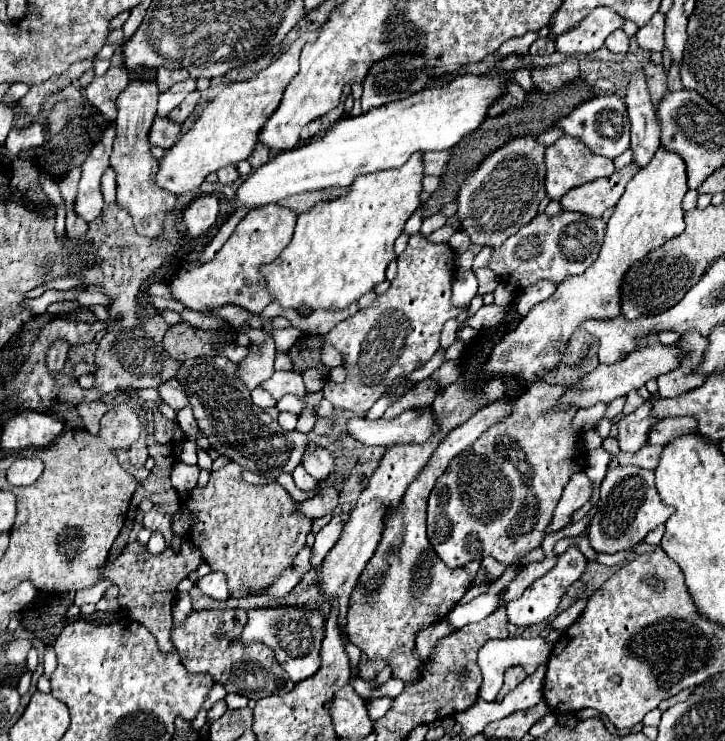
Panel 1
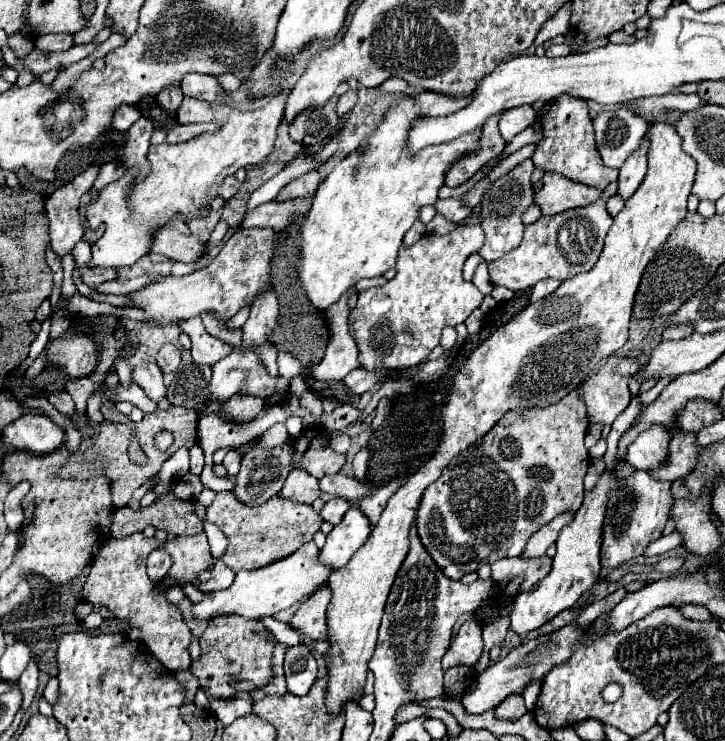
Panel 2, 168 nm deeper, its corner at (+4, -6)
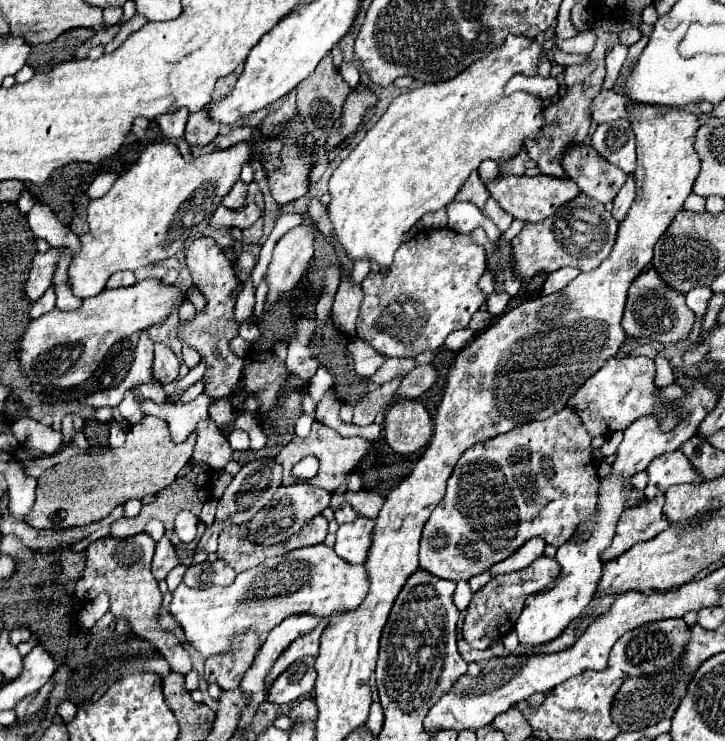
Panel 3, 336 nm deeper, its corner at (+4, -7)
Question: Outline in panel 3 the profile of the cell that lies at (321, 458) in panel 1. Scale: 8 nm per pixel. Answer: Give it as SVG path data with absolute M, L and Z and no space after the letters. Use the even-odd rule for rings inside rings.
M361 490L361 492L345 492L345 500L365 518L377 518L385 498L381 494L375 494L375 492L367 492L367 490Z

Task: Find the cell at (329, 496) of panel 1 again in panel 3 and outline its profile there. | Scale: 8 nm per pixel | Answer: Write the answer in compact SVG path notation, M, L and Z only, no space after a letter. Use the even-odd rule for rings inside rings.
M343 502L337 510L335 510L335 520L339 522L339 524L345 524L345 522L353 522L353 520L357 520L359 518L359 514L351 508L351 504L347 504L347 502Z

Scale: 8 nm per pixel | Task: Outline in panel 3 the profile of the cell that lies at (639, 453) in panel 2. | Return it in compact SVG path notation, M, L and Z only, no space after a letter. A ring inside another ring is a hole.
M681 450L667 452L665 456L653 460L653 464L649 464L647 468L647 474L649 474L649 484L645 488L645 496L649 500L653 500L661 492L667 492L669 486L697 484L705 480Z

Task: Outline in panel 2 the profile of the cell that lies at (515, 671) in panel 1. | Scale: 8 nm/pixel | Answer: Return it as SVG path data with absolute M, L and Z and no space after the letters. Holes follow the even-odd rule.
M513 693L509 697L505 697L497 707L495 707L495 717L499 719L517 719L525 713L525 703L523 697L519 693Z

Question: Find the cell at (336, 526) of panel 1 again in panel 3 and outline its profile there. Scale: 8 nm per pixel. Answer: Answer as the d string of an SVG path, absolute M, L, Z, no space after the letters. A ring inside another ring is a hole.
M359 516L351 524L339 526L337 544L335 544L337 556L347 560L349 564L363 564L369 554L373 530L375 530L375 520L363 516Z

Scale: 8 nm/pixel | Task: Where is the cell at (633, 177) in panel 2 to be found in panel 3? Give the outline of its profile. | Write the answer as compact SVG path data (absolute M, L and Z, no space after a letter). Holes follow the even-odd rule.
M633 176L627 178L625 186L619 190L619 194L613 200L613 216L617 222L621 222L627 216L627 210L631 206L631 202L635 200L635 184L633 184Z

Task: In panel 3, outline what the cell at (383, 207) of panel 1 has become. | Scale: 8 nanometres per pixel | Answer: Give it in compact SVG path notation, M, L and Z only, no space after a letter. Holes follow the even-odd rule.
M507 36L507 40L501 44L501 48L497 48L495 52L491 52L491 56L485 56L483 60L477 60L475 64L471 64L465 72L457 74L453 80L445 80L445 82L437 82L437 84L425 84L421 88L415 88L411 92L405 92L401 96L397 96L389 110L381 116L381 120L367 132L367 136L359 142L359 146L349 154L349 158L345 158L341 162L341 166L335 170L335 174L331 176L329 180L329 192L331 192L331 204L329 204L329 218L333 222L333 228L335 228L335 240L341 248L347 250L347 254L357 260L357 258L369 258L371 262L377 262L379 266L389 266L393 262L393 254L395 250L401 246L401 238L403 234L415 226L415 222L427 214L427 212L435 212L435 210L441 210L445 208L449 202L453 202L455 194L459 192L459 188L465 184L465 180L469 178L469 174L473 170L479 168L479 164L483 160L495 160L495 162L505 162L513 156L519 154L519 150L523 148L525 140L531 138L535 140L539 136L539 132L543 130L545 126L545 118L543 118L543 100L535 94L529 94L529 92L523 92L523 90L517 90L513 94L505 94L505 84L509 82L509 78L513 78L515 74L527 74L527 76L535 76L537 74L537 66L539 66L539 56L543 52L543 46L539 42L535 42L533 38L527 38L527 36Z

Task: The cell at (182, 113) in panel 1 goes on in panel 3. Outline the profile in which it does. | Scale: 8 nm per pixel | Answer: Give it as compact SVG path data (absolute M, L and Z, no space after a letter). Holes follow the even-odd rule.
M205 108L201 112L189 114L185 140L189 146L207 146L219 136L219 124L213 124L213 120L205 120Z

